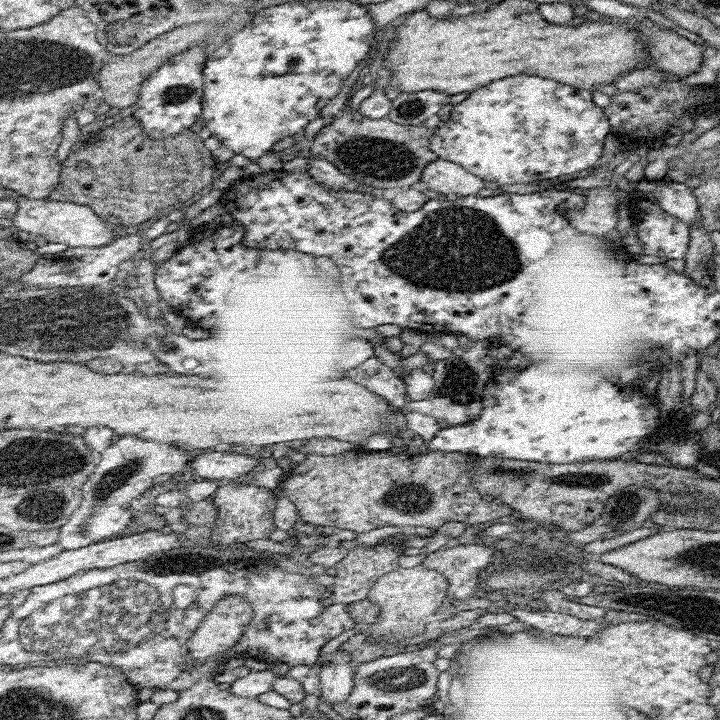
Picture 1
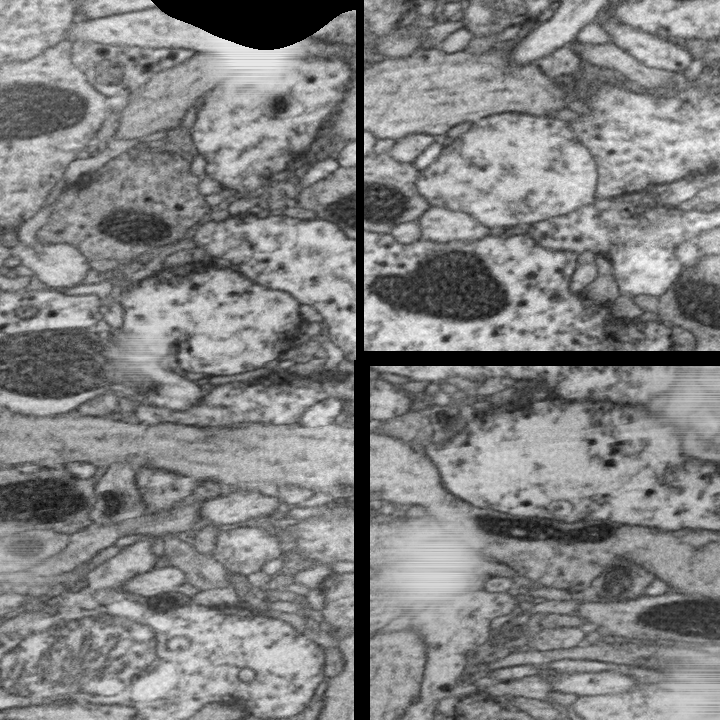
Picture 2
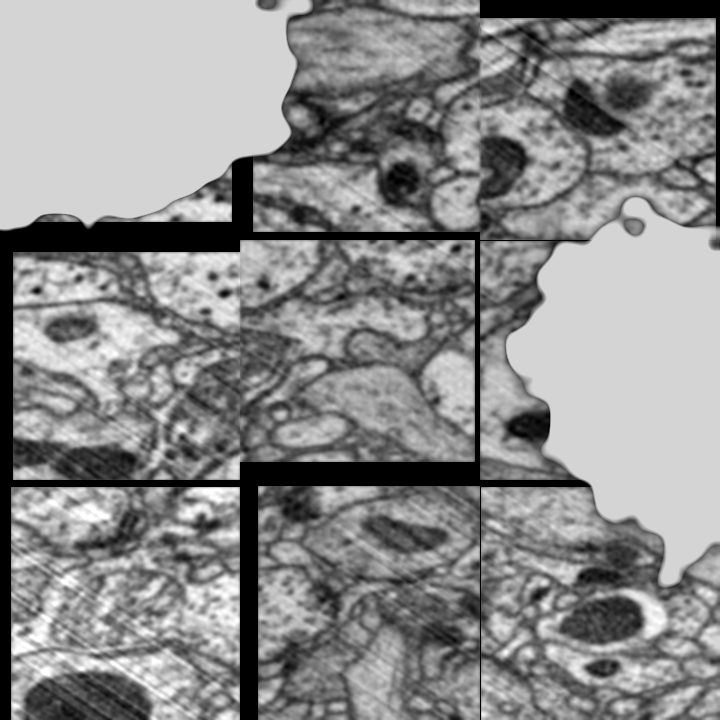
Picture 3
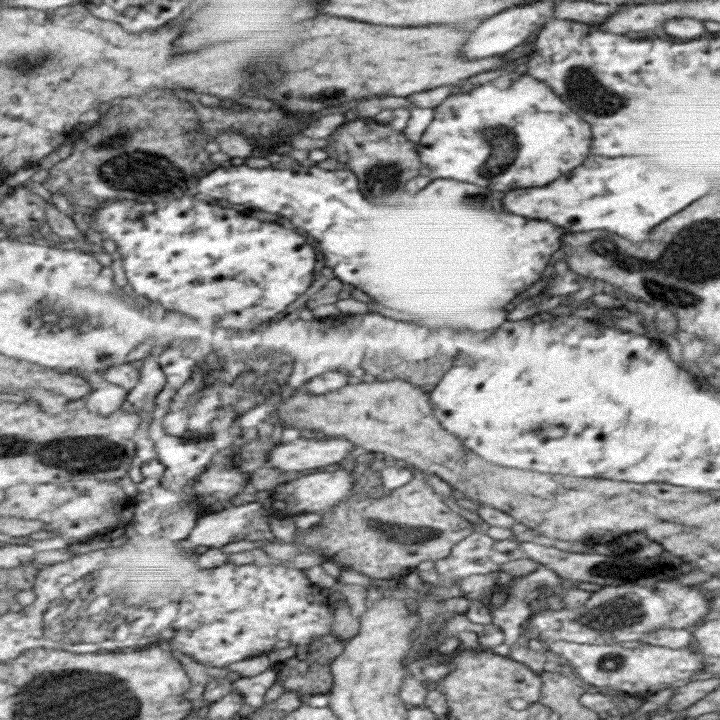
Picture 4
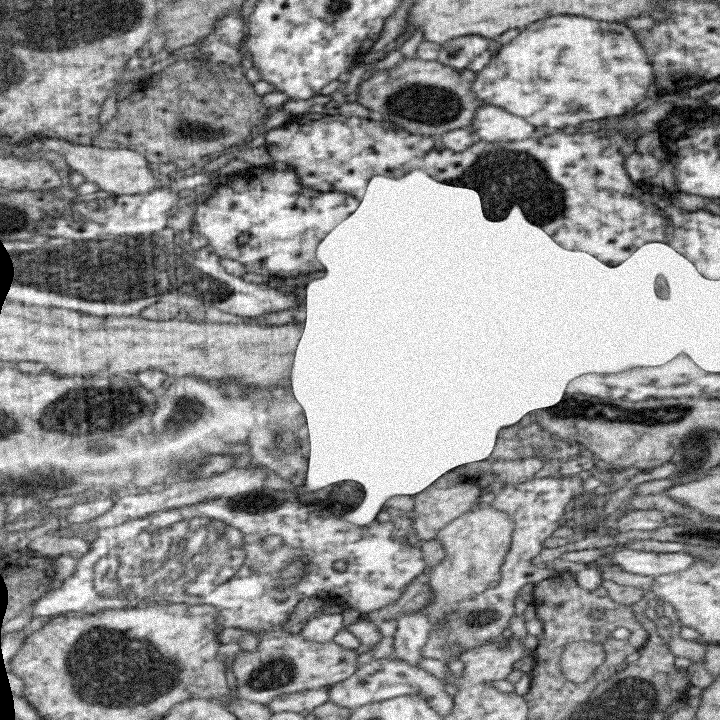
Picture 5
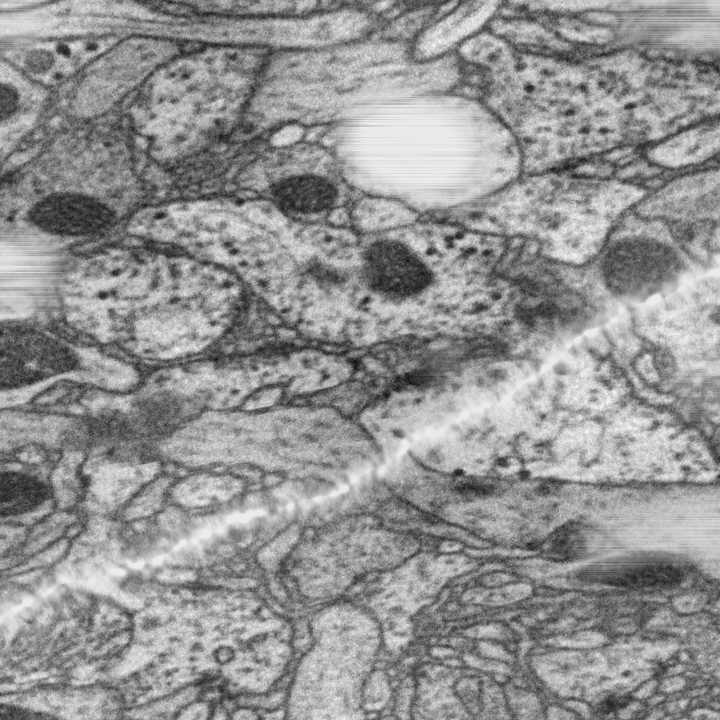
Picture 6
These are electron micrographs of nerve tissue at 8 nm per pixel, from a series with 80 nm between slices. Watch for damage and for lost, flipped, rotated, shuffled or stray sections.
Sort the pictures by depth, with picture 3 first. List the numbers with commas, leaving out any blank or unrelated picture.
3, 4, 6, 2, 5, 1

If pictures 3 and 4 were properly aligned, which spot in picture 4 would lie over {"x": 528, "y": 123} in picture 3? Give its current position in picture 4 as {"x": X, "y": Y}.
{"x": 526, "y": 105}

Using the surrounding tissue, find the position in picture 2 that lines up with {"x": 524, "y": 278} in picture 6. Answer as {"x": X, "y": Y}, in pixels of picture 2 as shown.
{"x": 591, "y": 301}

